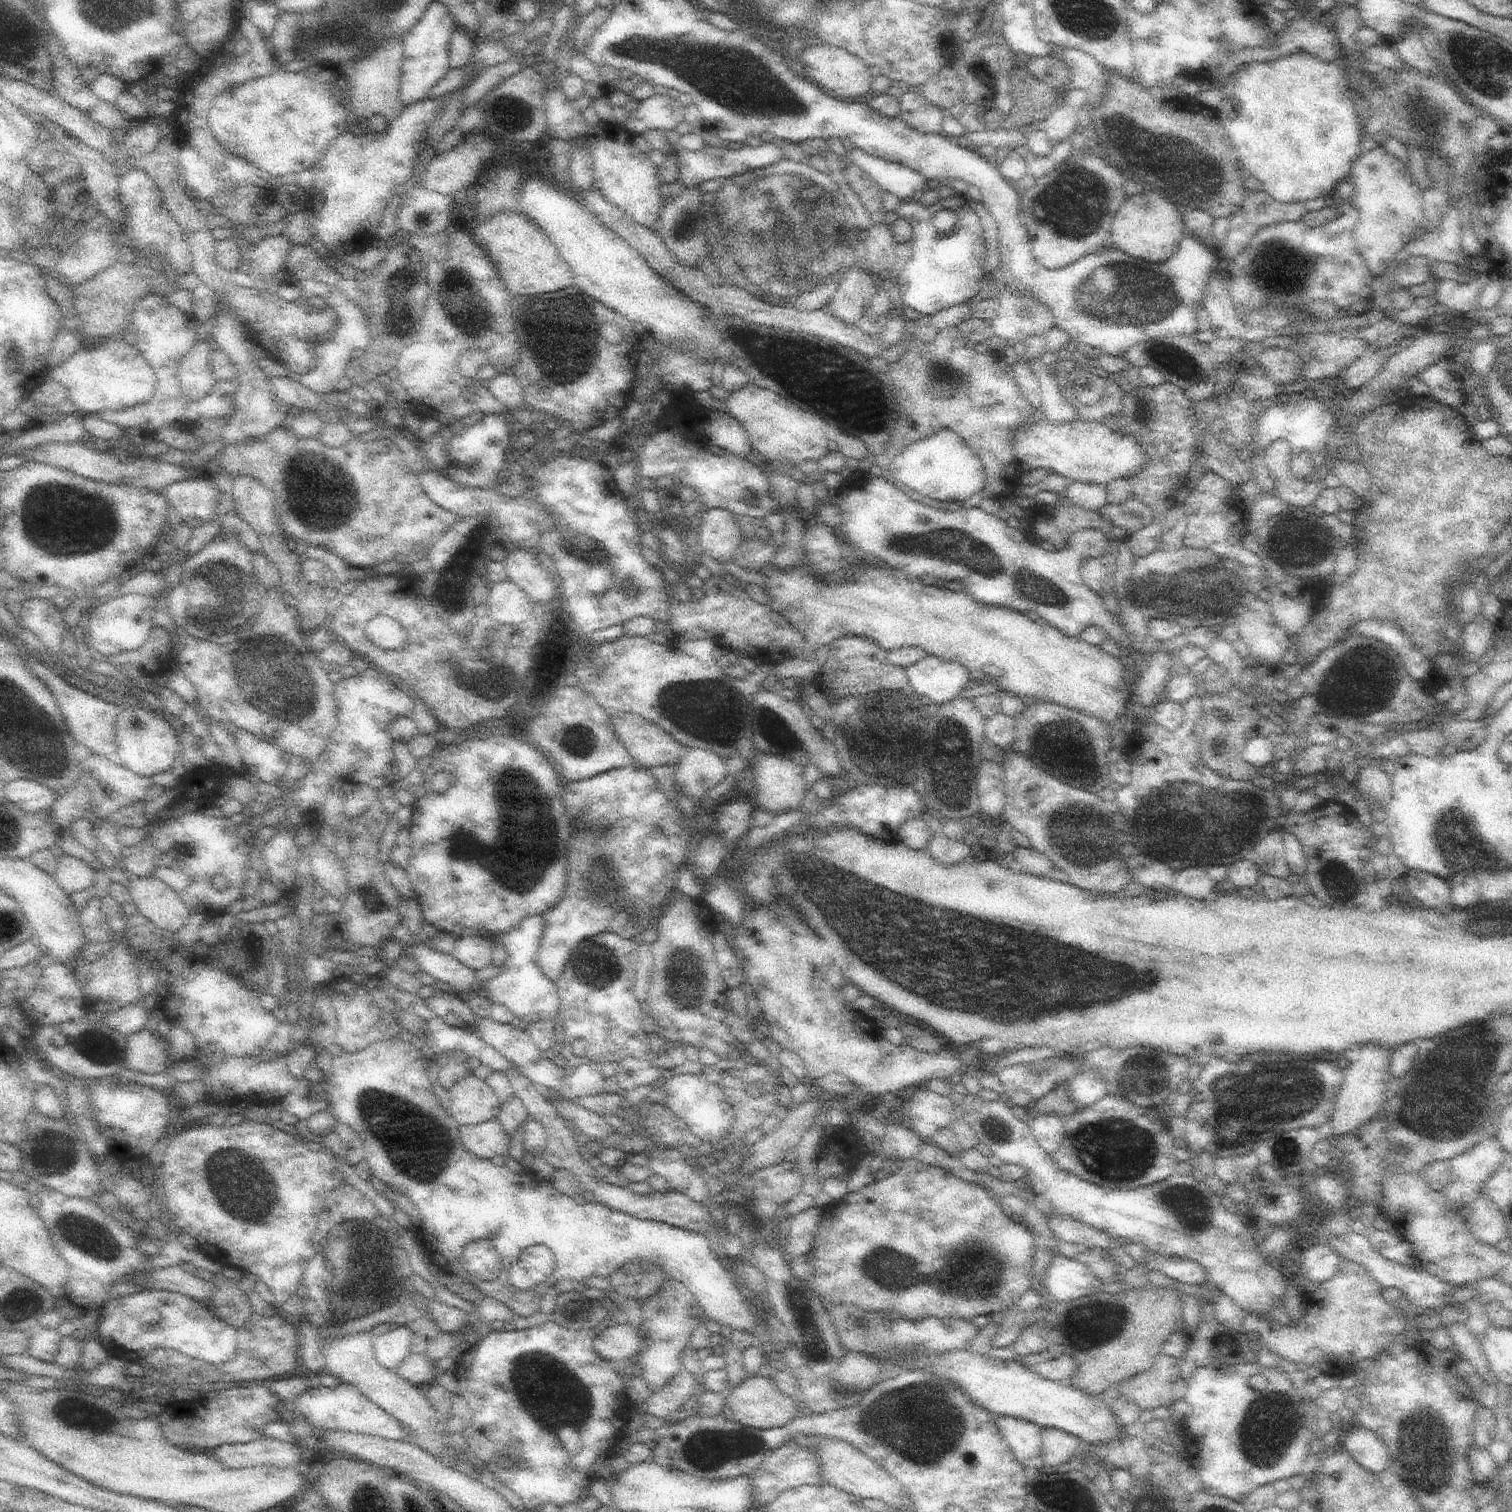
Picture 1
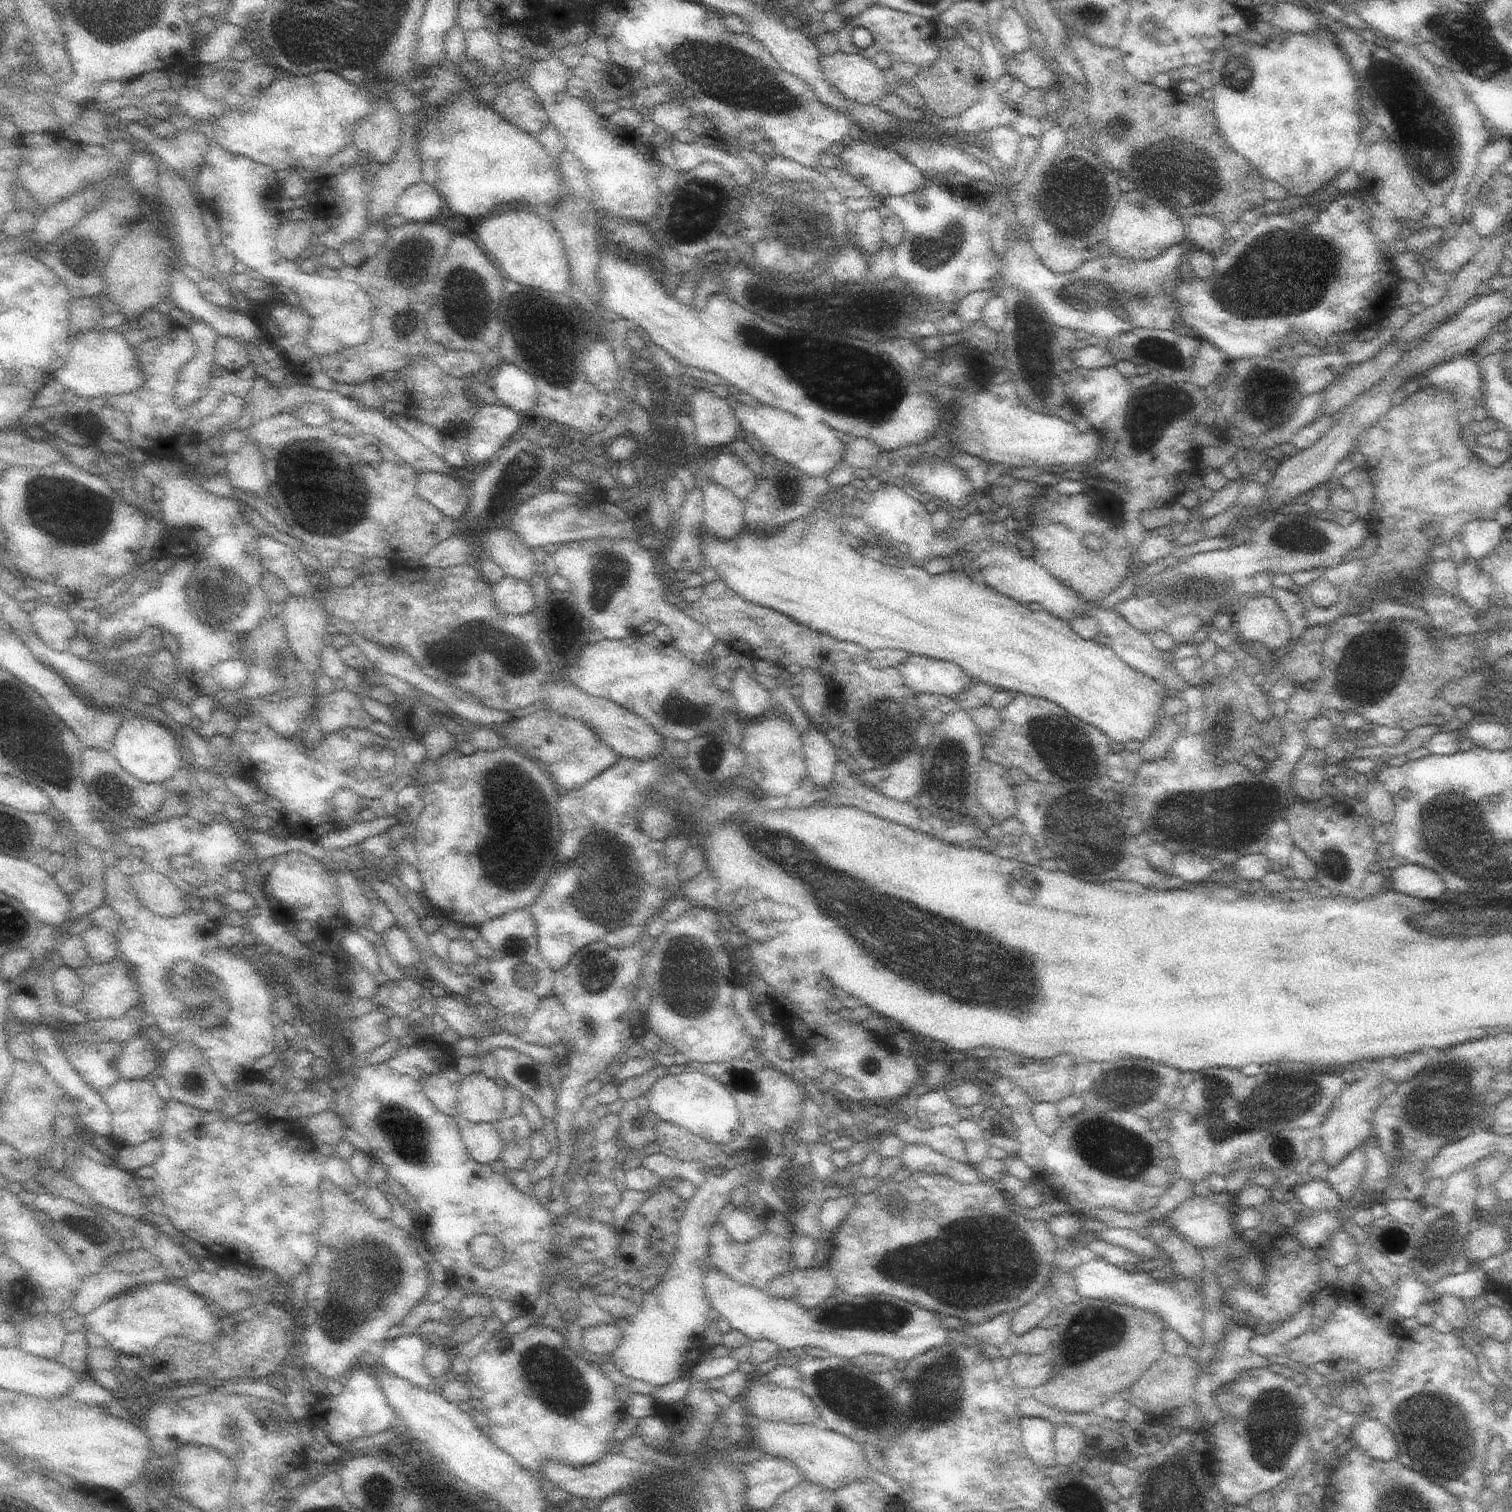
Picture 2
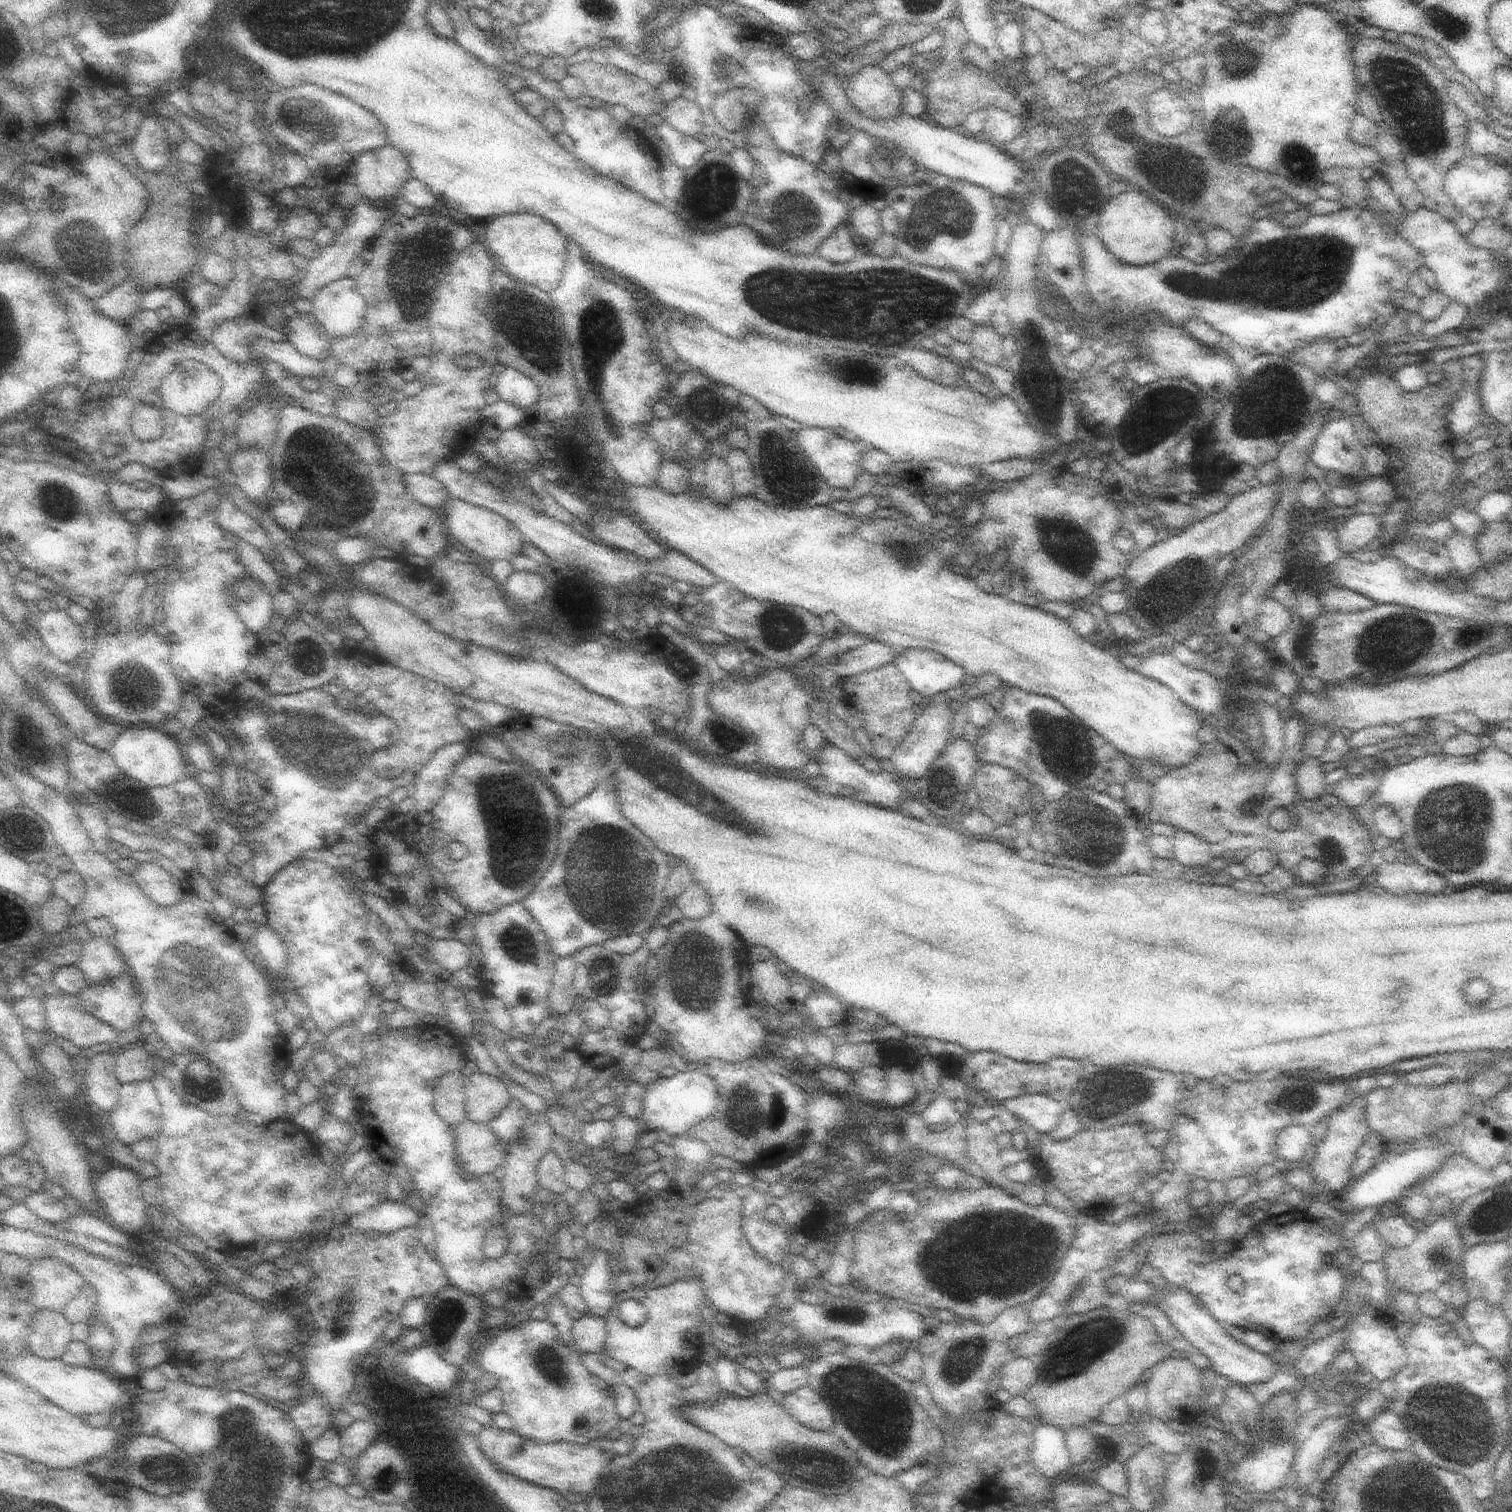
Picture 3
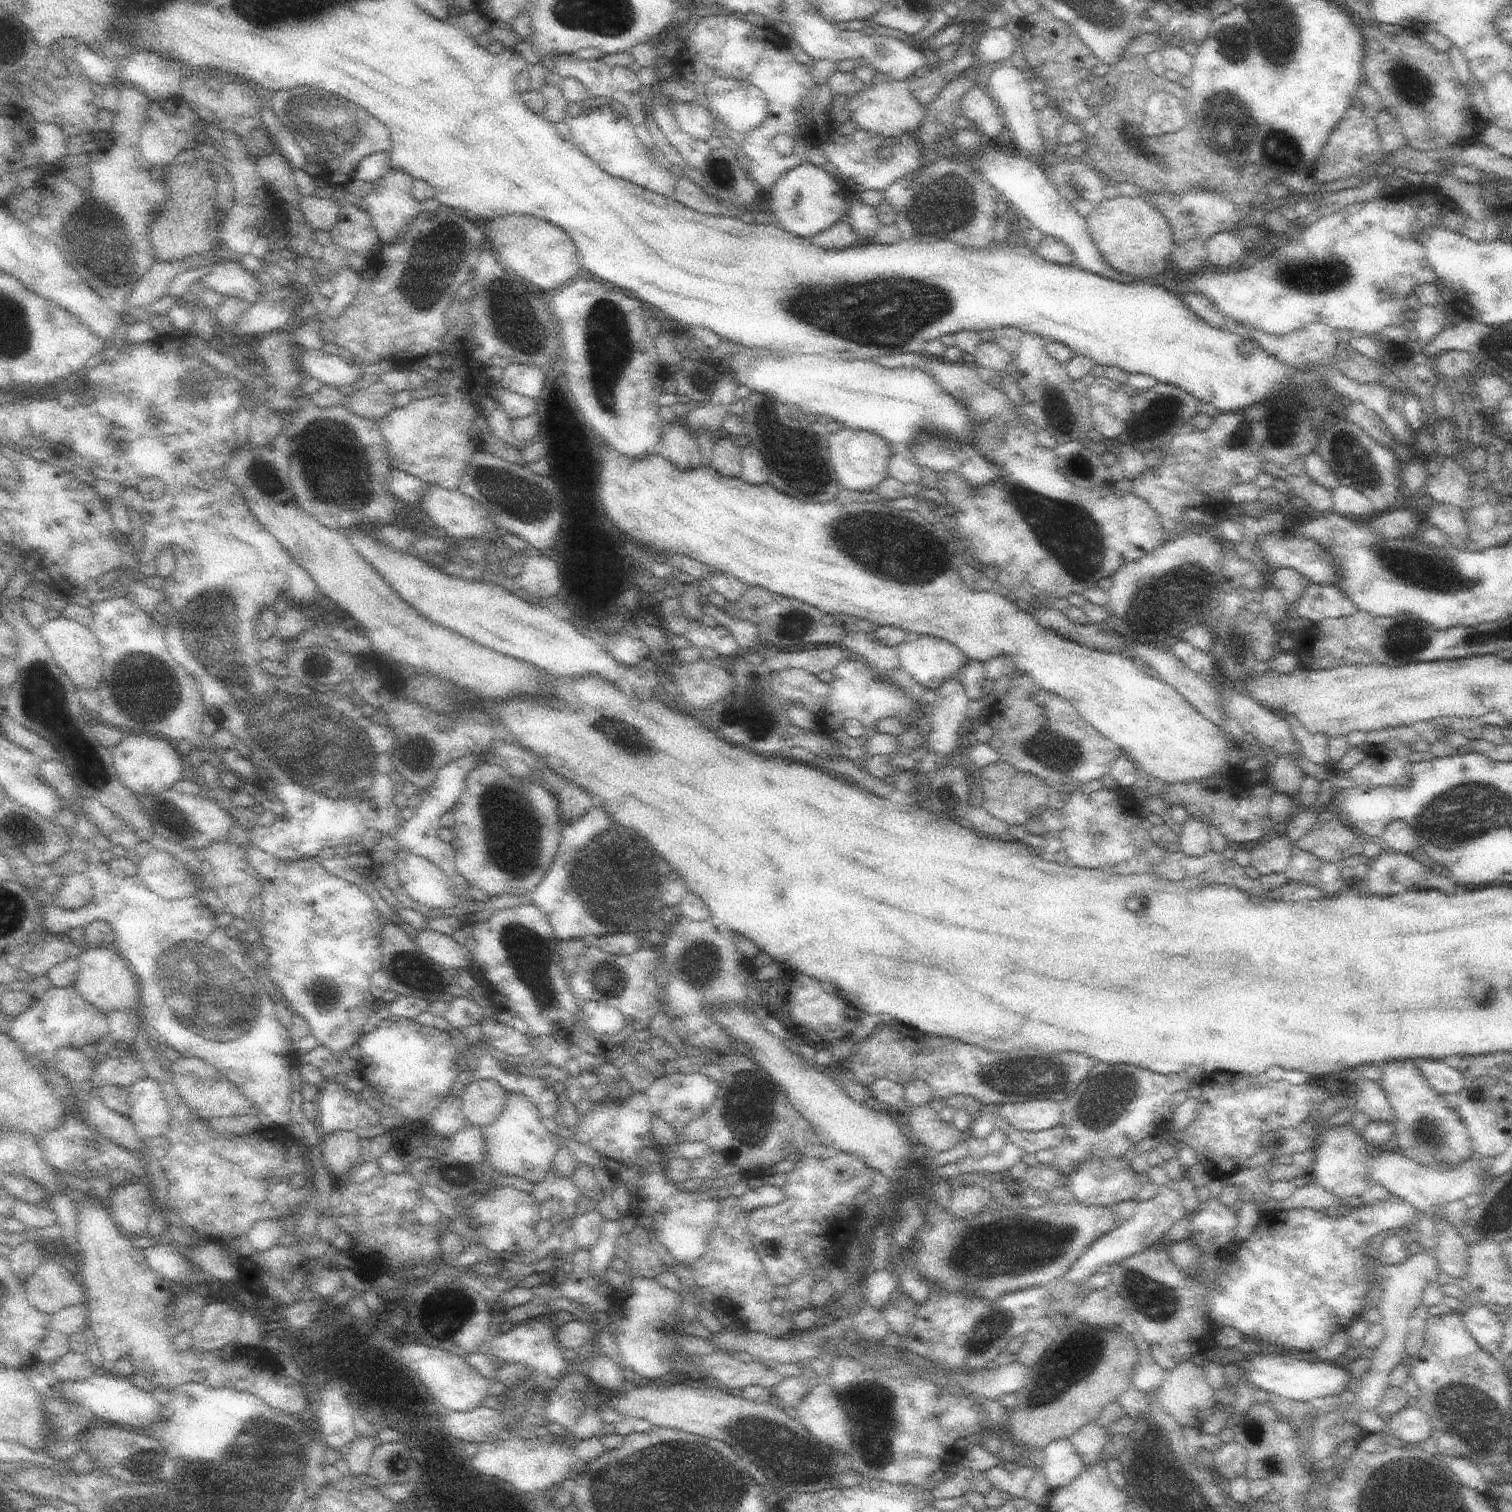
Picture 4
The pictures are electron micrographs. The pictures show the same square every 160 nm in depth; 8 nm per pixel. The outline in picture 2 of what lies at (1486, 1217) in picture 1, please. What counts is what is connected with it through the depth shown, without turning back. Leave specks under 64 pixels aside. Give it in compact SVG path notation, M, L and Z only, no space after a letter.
M1478 1219L1470 1228L1469 1241L1464 1256L1470 1258L1472 1265L1479 1265L1490 1256L1497 1254L1502 1256L1508 1245L1504 1228Z

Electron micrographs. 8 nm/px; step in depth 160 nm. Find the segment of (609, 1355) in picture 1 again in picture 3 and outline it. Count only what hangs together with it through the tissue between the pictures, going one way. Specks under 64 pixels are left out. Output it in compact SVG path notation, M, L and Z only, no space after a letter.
M588 1313L575 1320L573 1337L581 1352L601 1353L608 1336L606 1317Z

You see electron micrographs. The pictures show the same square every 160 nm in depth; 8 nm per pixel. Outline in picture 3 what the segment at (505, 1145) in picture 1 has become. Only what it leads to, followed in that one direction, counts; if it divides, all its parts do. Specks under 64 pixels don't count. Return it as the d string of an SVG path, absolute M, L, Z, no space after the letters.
M464 1119L454 1129L461 1170L467 1176L493 1174L506 1162L507 1150L489 1124Z

